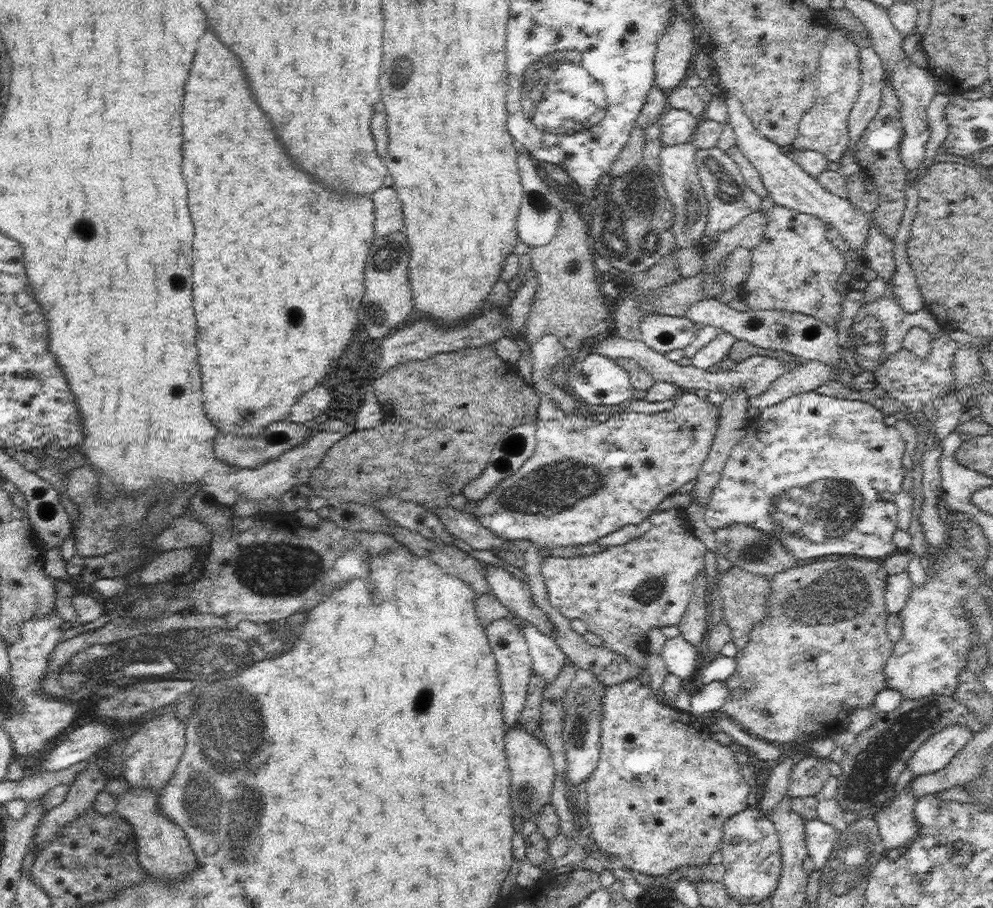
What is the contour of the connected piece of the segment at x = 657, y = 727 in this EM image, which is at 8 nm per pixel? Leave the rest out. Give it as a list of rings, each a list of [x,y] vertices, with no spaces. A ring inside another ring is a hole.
[[[637,676],[607,688],[603,700],[604,708],[601,712],[604,718],[602,718],[602,726],[600,727],[599,761],[594,772],[586,780],[587,805],[589,806],[587,820],[588,831],[595,843],[603,852],[607,852],[609,856],[614,856],[626,872],[632,872],[635,875],[645,873],[662,878],[664,873],[674,872],[681,866],[706,866],[710,864],[712,854],[720,849],[724,823],[730,816],[734,816],[748,807],[746,800],[751,788],[740,774],[739,763],[736,762],[734,751],[728,745],[722,745],[712,737],[710,726],[698,722],[698,718],[691,713],[674,710],[673,707],[658,701],[655,693],[648,684],[642,684]]]

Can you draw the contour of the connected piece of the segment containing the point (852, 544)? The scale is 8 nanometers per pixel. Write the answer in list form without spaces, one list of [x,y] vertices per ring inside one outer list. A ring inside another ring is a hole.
[[[815,391],[798,393],[781,403],[756,411],[752,412],[753,415],[750,415],[749,422],[745,426],[746,434],[732,449],[721,472],[720,480],[712,489],[712,496],[707,504],[704,516],[708,526],[715,531],[718,528],[726,528],[729,524],[753,524],[762,532],[776,532],[779,541],[796,560],[806,560],[806,558],[816,558],[827,554],[843,554],[881,561],[892,554],[897,548],[892,541],[892,536],[897,530],[898,517],[894,498],[902,491],[902,480],[904,480],[904,473],[907,472],[902,464],[905,440],[901,437],[900,431],[895,425],[886,425],[884,423],[885,415],[871,403],[835,398],[818,394]]]

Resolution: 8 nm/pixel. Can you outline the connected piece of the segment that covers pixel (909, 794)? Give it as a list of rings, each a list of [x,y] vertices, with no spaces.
[[[911,784],[894,795],[874,820],[880,829],[880,838],[886,850],[906,850],[920,836],[920,827],[914,816],[916,804]]]

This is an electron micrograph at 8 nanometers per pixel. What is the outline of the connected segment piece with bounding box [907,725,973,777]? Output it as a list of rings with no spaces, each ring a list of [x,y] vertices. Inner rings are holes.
[[[964,725],[948,726],[942,729],[941,732],[930,736],[930,738],[914,752],[914,756],[912,756],[907,768],[914,773],[915,777],[941,770],[950,763],[950,760],[952,760],[954,756],[958,755],[960,750],[966,747],[966,744],[970,741],[972,736],[972,731],[966,729]]]

